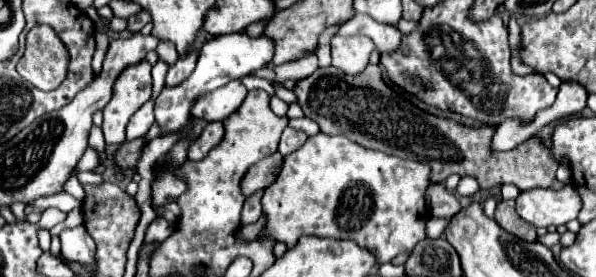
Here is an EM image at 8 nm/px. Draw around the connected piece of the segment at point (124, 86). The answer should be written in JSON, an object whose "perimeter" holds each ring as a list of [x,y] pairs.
{"perimeter":[[[145,60],[141,66],[131,66],[121,74],[117,80],[117,86],[113,86],[113,98],[109,100],[109,106],[103,110],[103,134],[107,144],[121,146],[125,142],[125,126],[129,118],[151,98],[151,64]]]}

